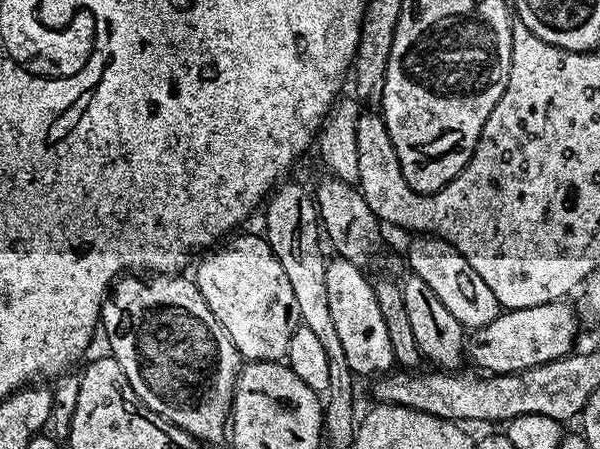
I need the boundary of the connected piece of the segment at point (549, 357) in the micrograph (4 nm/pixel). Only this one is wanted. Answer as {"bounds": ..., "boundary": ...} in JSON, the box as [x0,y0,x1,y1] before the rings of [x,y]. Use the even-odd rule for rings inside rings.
{"bounds":[468,300,580,375],"boundary":[[[559,300],[540,304],[536,308],[507,310],[498,314],[492,324],[473,331],[468,342],[469,361],[474,361],[479,371],[492,375],[515,374],[566,357],[575,349],[574,337],[580,327],[575,307],[568,303]]]}

